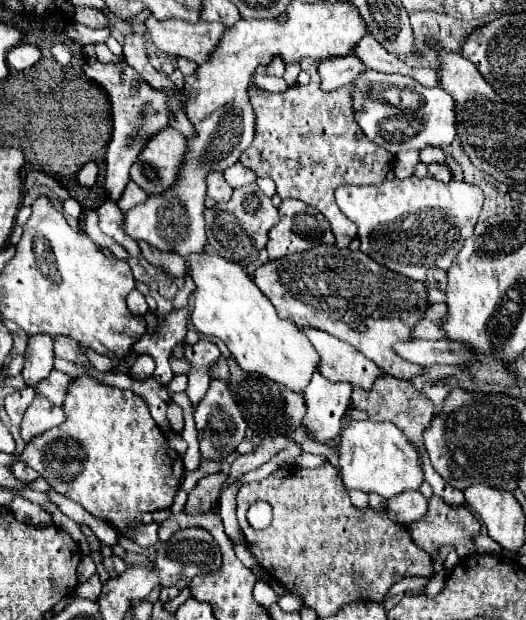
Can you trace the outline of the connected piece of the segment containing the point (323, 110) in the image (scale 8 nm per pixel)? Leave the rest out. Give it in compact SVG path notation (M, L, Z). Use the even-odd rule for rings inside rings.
M304 59L300 62L301 70L310 75L308 85L292 85L286 93L268 93L260 87L252 85L248 89L250 105L256 115L256 133L252 145L242 153L240 163L252 169L258 177L270 177L276 183L276 193L282 199L300 199L312 207L316 207L332 225L336 245L348 247L348 243L356 237L354 223L338 209L334 201L334 191L340 185L378 185L386 173L394 165L394 157L386 153L386 149L374 145L362 129L358 129L352 109L350 109L350 85L342 89L334 89L330 93L322 93L318 85L318 63L311 59Z

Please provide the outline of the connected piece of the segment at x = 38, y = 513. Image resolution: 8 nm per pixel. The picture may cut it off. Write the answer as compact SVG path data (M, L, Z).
M14 497L10 503L10 509L14 513L14 517L18 517L20 521L32 523L32 525L52 525L52 515L46 513L42 507L26 501L24 497Z

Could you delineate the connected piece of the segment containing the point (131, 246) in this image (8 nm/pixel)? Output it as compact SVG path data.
M104 201L104 205L100 205L100 207L96 209L96 213L98 213L100 229L102 229L106 235L114 237L120 245L124 245L126 251L128 251L132 257L138 257L138 255L140 255L138 243L136 243L134 239L130 239L128 235L124 235L122 229L120 229L120 225L122 225L120 207L118 207L116 203L112 203L112 201Z

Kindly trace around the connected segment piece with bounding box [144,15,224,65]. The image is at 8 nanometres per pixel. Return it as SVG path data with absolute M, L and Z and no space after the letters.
M150 15L144 21L150 41L162 49L168 55L174 57L186 57L194 63L206 61L206 53L214 49L214 41L222 37L222 23L188 23L188 21L178 21L178 19L168 19L168 21L158 21L154 15Z

